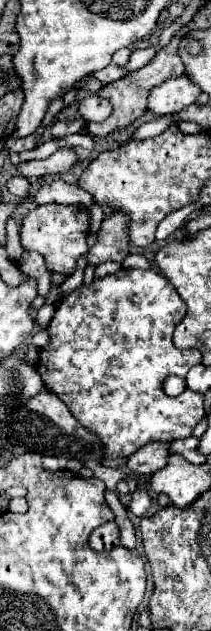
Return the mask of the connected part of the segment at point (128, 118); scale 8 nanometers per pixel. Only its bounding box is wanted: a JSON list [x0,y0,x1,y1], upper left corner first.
[87,38,183,138]

